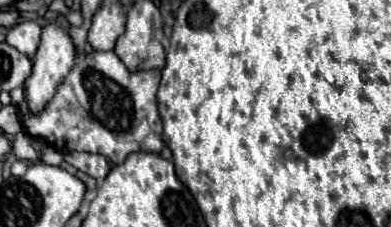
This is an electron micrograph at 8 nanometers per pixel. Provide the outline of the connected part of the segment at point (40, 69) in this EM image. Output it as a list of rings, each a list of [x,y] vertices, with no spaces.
[[[45,26],[43,34],[41,34],[41,44],[39,50],[33,58],[33,74],[27,80],[27,108],[29,114],[39,114],[39,110],[43,110],[43,106],[47,106],[47,102],[51,102],[51,98],[55,96],[55,90],[59,88],[59,82],[63,82],[63,78],[69,74],[71,66],[75,64],[75,46],[69,38],[69,34],[65,32],[65,28],[61,26]]]

